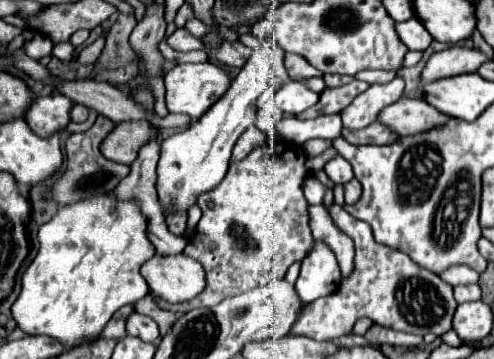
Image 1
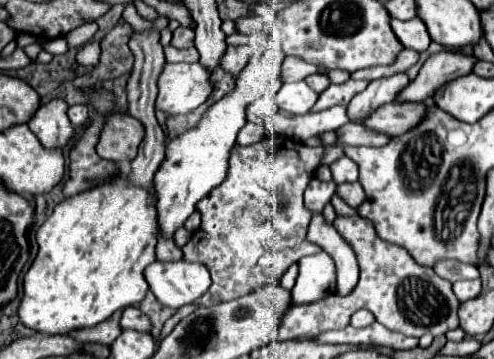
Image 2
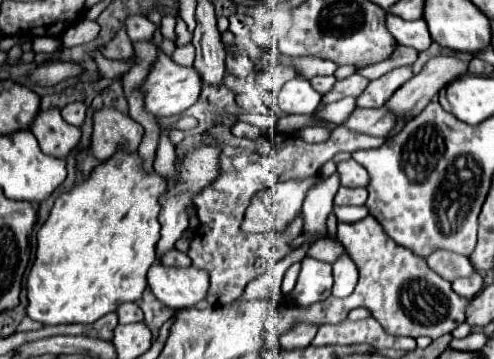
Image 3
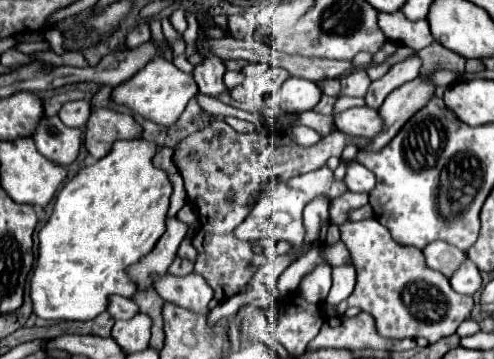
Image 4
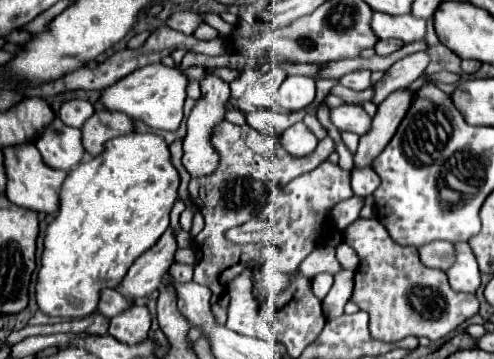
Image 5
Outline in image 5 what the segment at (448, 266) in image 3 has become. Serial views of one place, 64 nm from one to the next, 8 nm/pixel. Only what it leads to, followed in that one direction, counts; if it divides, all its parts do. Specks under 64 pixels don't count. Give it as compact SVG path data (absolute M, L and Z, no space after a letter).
M430 242L426 246L420 246L418 254L420 254L422 264L426 264L428 268L446 270L452 264L452 260L454 260L452 258L454 248L448 242Z

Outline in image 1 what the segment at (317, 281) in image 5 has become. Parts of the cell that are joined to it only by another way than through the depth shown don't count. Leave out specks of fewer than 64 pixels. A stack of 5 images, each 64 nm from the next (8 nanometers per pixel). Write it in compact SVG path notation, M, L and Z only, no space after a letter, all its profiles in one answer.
M316 242L316 248L302 260L300 276L296 280L296 292L302 302L310 302L330 292L336 292L340 284L340 270L336 256L326 244Z

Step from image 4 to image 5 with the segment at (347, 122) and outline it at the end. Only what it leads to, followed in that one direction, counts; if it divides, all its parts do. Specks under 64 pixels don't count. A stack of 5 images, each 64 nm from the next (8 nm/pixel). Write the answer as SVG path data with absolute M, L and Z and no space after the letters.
M342 104L336 108L330 108L330 122L338 128L338 130L348 130L348 132L356 132L358 136L366 134L370 128L372 118L364 112L364 108L360 106L352 106L352 104Z

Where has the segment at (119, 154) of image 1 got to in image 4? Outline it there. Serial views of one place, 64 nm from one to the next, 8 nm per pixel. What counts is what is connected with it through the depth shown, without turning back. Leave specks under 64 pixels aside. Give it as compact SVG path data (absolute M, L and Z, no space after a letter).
M102 108L94 110L86 124L84 146L98 160L110 152L114 140L138 138L140 132L142 128L132 114L122 114L110 108Z

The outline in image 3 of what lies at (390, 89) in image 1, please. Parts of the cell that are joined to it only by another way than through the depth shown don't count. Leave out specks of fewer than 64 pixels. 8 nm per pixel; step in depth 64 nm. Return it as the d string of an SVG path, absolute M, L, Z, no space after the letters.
M402 66L396 68L388 74L384 74L382 78L376 78L368 84L368 88L358 96L358 104L362 108L380 108L384 106L384 102L406 82L410 80L412 74L412 66Z

